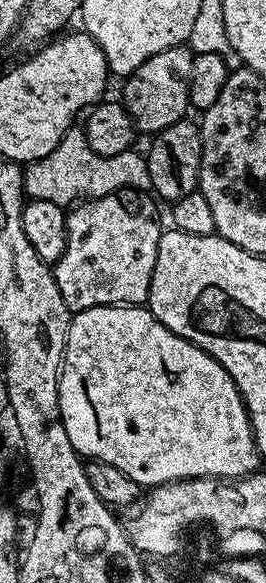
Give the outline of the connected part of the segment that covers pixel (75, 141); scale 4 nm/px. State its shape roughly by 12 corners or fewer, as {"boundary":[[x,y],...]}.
{"boundary":[[71,128],[25,167],[25,197],[66,208],[150,184],[141,153],[100,156]]}

